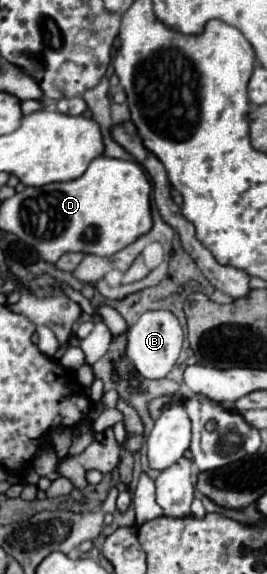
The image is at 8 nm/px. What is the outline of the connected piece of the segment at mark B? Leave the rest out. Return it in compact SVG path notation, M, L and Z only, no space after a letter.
M146 311L136 325L128 329L128 343L126 343L126 357L134 365L134 369L144 379L162 379L168 371L176 365L178 355L182 351L184 333L178 319L170 311Z

